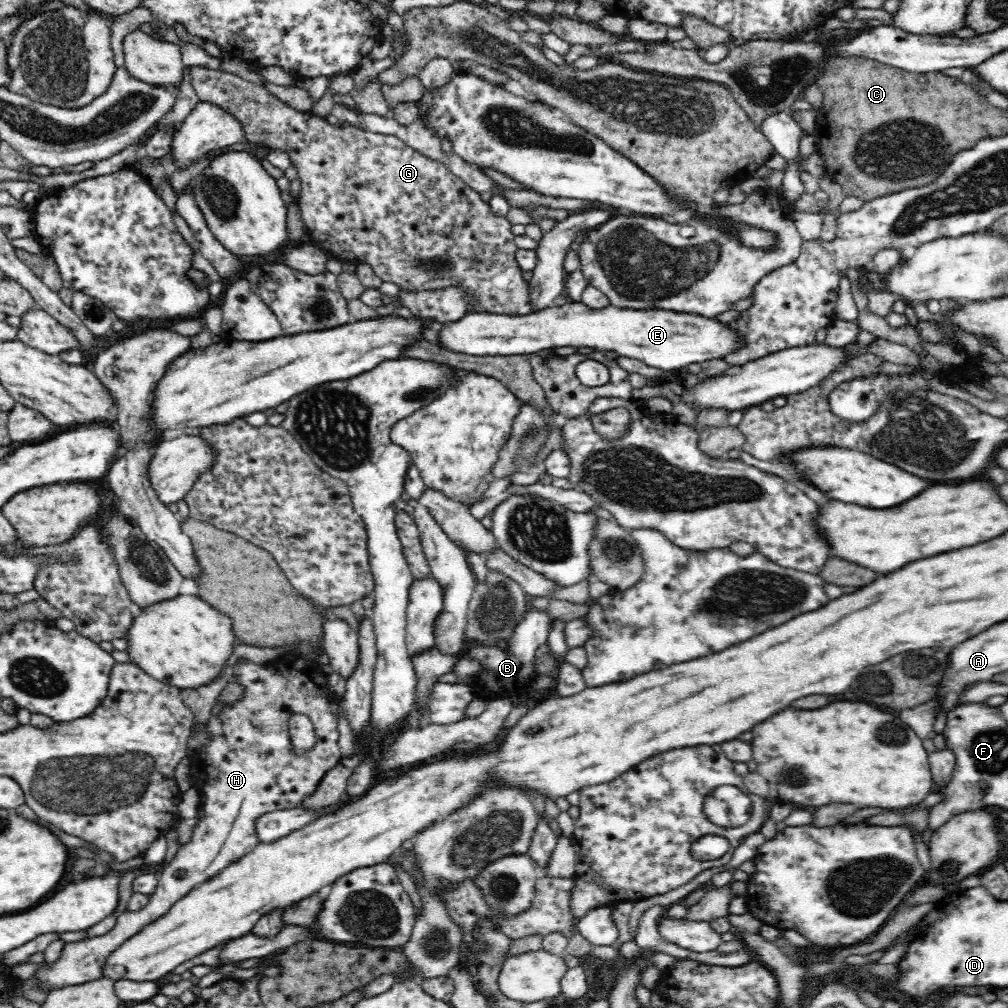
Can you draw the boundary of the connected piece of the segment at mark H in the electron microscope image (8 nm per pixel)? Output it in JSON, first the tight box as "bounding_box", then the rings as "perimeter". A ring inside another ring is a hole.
{"bounding_box":[31,654,342,993],"perimeter":[[[288,654],[278,664],[271,662],[267,665],[257,664],[246,658],[238,659],[231,667],[231,674],[236,678],[232,684],[243,688],[242,696],[231,705],[222,707],[217,714],[222,734],[220,736],[211,734],[199,752],[196,750],[190,753],[188,781],[191,787],[197,788],[207,798],[202,811],[196,817],[190,841],[181,845],[172,861],[158,874],[158,888],[154,894],[149,895],[150,902],[142,910],[119,913],[114,927],[104,935],[63,942],[60,951],[57,952],[58,958],[54,962],[41,963],[31,975],[38,991],[52,993],[99,979],[106,960],[105,956],[109,955],[114,947],[119,947],[145,924],[163,915],[197,884],[216,876],[223,868],[236,862],[260,842],[255,831],[257,816],[265,815],[267,812],[297,808],[302,799],[314,794],[320,779],[340,760],[342,750],[338,747],[339,734],[336,723],[338,718],[332,712],[334,698],[327,685],[327,674],[316,659]],[[300,713],[306,713],[312,719],[318,740],[310,752],[296,756],[291,749],[289,739],[289,720],[292,715]]]}

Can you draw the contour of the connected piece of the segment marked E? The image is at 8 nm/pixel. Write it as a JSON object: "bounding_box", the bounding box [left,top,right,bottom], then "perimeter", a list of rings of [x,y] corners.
{"bounding_box":[440,302,741,370],"perimeter":[[[568,302],[560,308],[552,306],[538,313],[527,316],[507,316],[499,313],[470,313],[462,319],[448,322],[441,326],[440,335],[444,349],[454,352],[466,353],[474,356],[498,356],[498,355],[527,355],[540,353],[541,350],[560,348],[561,346],[572,346],[573,348],[593,348],[596,351],[614,352],[618,357],[634,358],[648,366],[662,368],[662,370],[676,370],[682,366],[688,366],[692,362],[704,362],[711,358],[721,358],[730,351],[737,349],[741,342],[739,338],[727,327],[718,323],[713,318],[702,318],[702,316],[671,312],[663,309],[633,310],[608,306],[601,310],[593,310],[585,304]]]}

